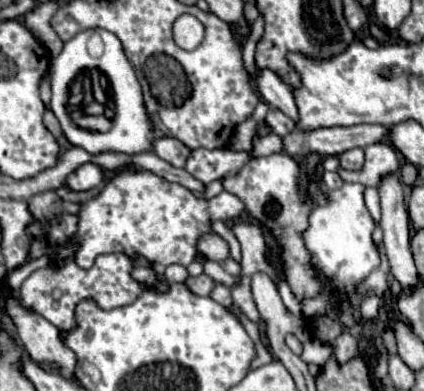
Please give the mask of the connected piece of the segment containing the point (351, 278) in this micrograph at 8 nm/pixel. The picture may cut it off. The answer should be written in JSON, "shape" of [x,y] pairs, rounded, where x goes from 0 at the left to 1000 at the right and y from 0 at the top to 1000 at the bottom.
{"shape":[[[809,468],[809,478],[771,488],[771,519],[738,535],[729,581],[715,596],[719,627],[738,647],[757,708],[776,719],[790,744],[809,744],[814,754],[837,749],[861,708],[894,678],[894,642],[875,611],[884,570],[861,529],[856,483],[861,478],[847,468]]]}

